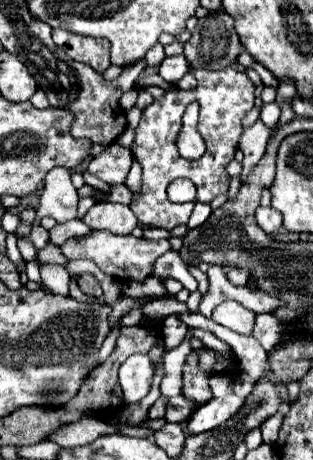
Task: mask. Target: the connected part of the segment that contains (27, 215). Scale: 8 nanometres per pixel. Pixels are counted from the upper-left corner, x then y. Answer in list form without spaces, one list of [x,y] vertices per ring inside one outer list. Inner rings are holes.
[[[25,208],[21,213],[21,226],[19,226],[16,230],[16,237],[19,238],[19,236],[25,236],[28,237],[30,235],[30,232],[22,232],[23,230],[30,229],[31,222],[36,218],[36,210],[35,208]]]

